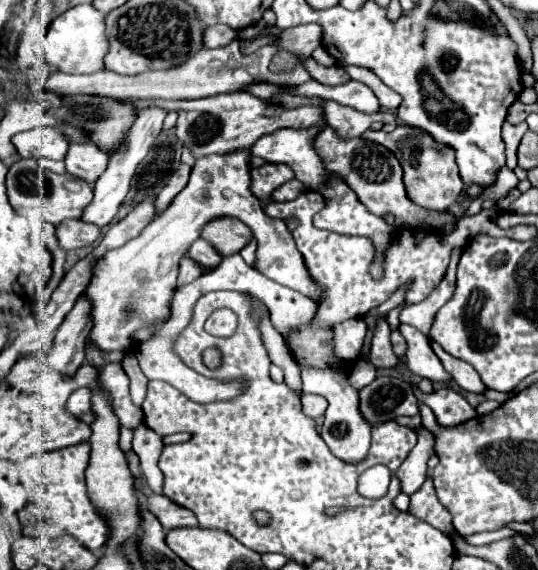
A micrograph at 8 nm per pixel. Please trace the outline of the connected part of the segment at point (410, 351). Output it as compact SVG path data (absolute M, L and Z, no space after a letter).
M408 324L399 325L407 344L406 366L414 376L426 378L430 382L450 382L450 374L440 366L438 356L432 352L430 342L420 330Z

